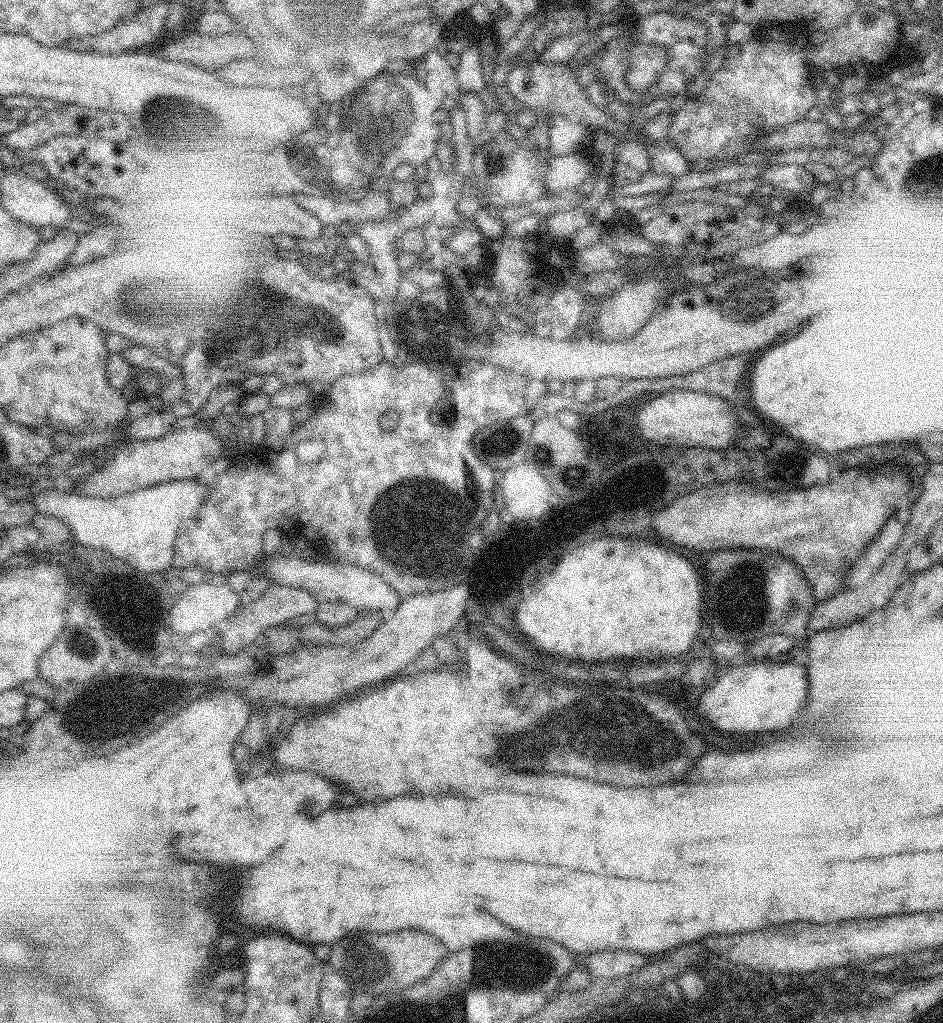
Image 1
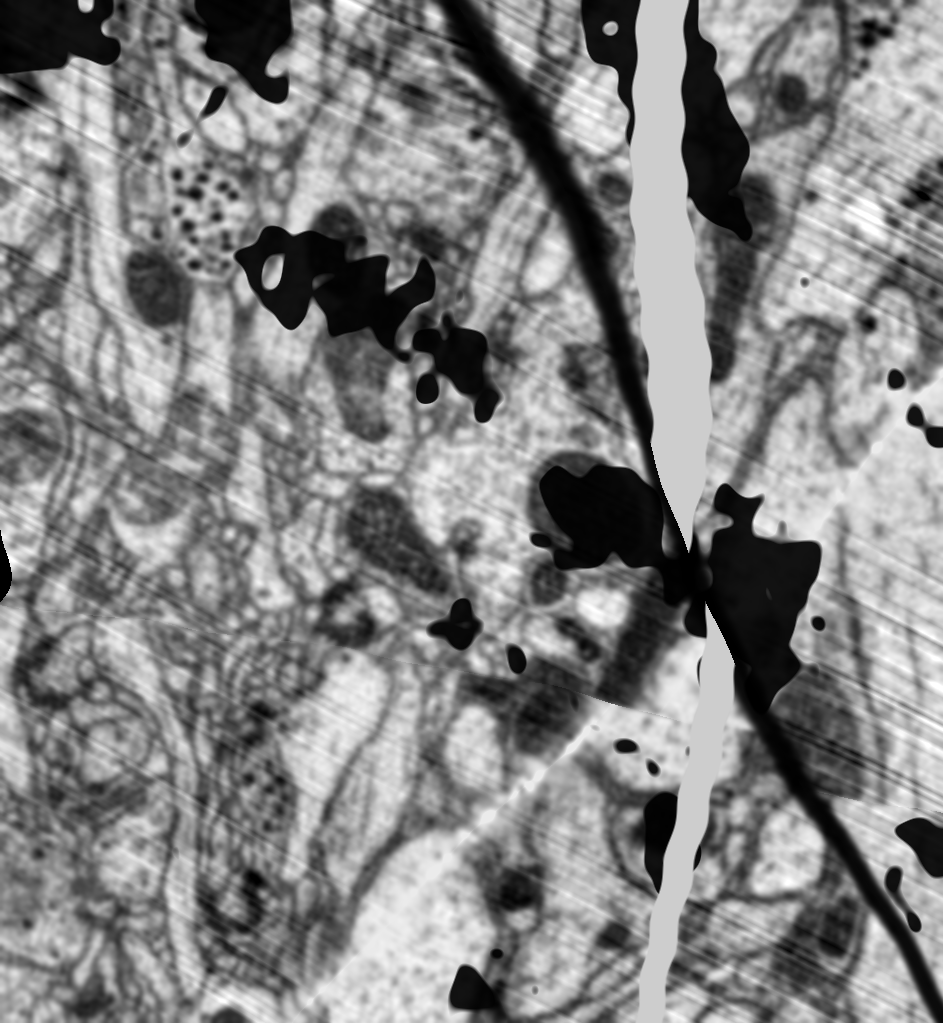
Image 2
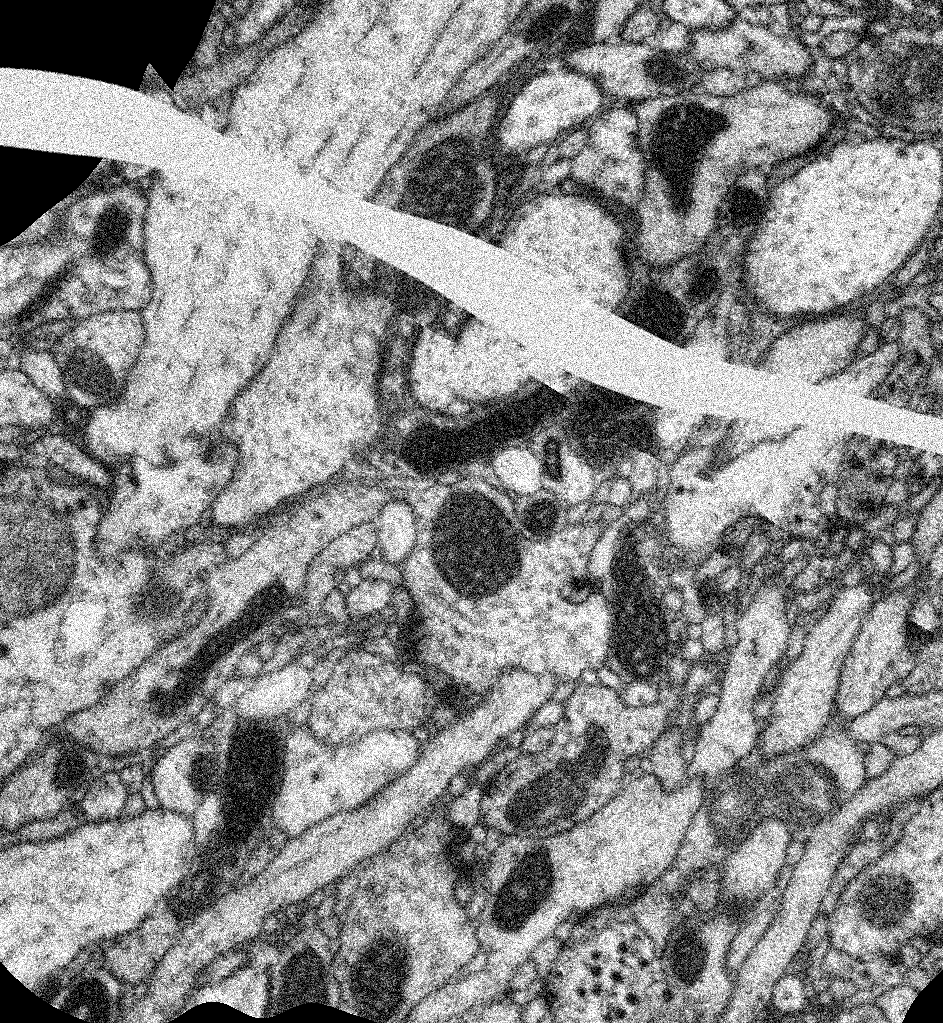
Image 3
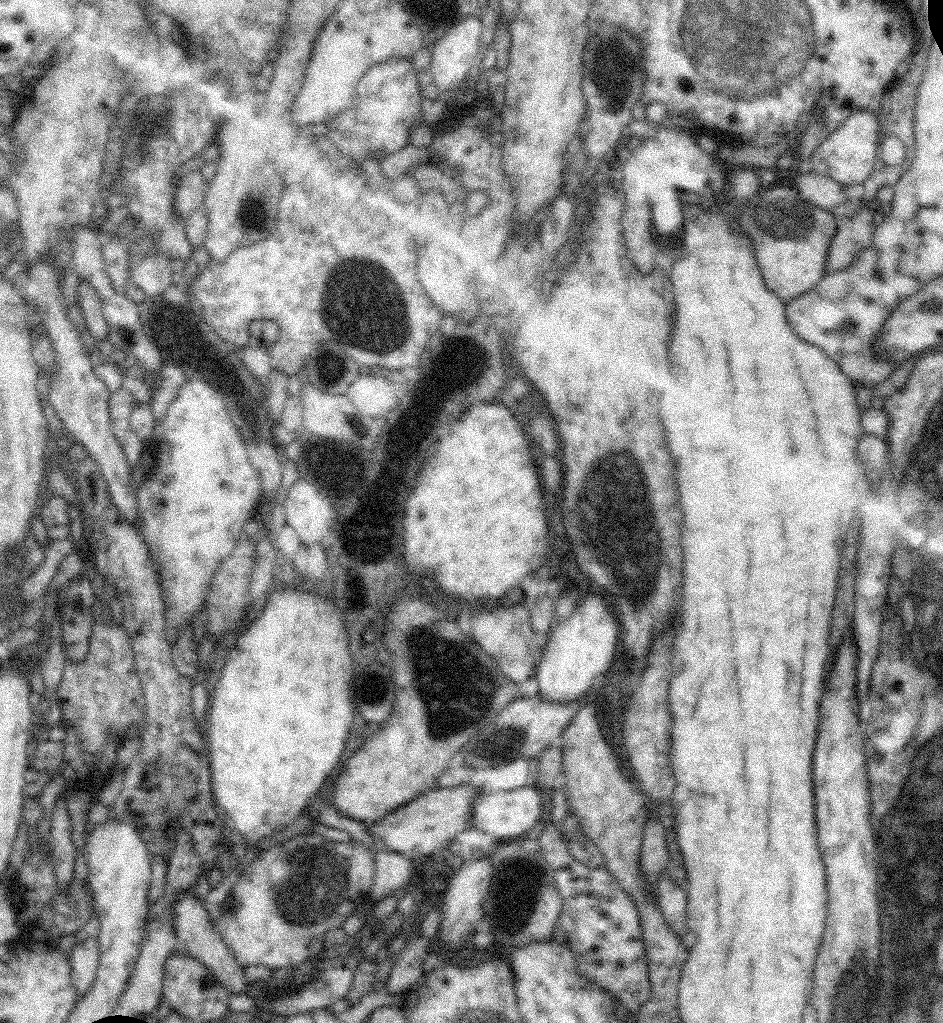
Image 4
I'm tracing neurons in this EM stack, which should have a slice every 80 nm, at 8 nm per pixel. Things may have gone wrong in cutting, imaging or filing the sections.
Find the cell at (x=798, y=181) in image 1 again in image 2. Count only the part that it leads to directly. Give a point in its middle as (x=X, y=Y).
(x=217, y=874)

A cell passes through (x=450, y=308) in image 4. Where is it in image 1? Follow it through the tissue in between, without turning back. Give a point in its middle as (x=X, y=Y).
(x=329, y=581)

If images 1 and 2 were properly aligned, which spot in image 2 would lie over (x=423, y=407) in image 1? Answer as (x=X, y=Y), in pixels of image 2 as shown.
(x=454, y=513)

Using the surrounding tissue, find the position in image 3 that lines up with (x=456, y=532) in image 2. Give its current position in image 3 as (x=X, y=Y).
(x=584, y=602)

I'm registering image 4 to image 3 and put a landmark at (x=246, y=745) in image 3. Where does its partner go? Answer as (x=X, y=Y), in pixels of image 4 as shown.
(x=448, y=12)

